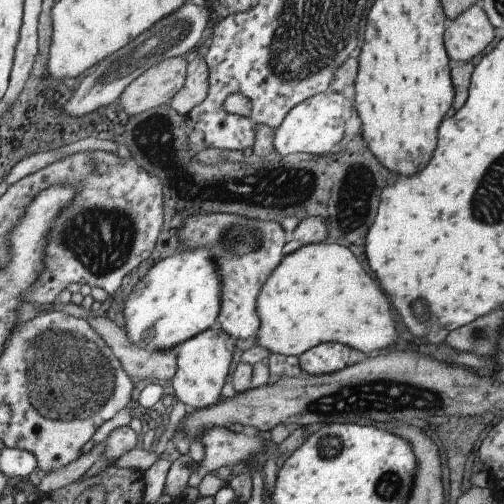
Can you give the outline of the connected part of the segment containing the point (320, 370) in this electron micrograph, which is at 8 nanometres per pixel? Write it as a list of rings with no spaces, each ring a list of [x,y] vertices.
[[[322,343],[300,357],[301,366],[308,375],[330,375],[348,366],[350,354],[352,348],[345,343]]]

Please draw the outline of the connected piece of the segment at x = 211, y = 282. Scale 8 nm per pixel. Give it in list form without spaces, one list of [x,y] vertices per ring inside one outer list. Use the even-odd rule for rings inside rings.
[[[196,248],[160,261],[134,287],[124,308],[130,340],[142,350],[172,350],[210,330],[222,314],[225,278],[214,251]]]

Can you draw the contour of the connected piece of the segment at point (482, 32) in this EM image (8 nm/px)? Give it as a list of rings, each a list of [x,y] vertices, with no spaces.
[[[479,3],[447,25],[443,42],[450,60],[469,62],[482,54],[494,37],[494,27]]]

